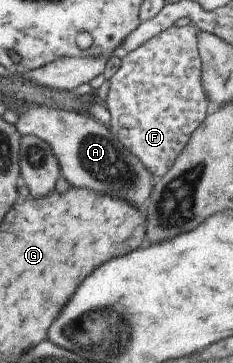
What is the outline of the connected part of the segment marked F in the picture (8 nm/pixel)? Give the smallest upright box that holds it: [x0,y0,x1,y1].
[102,22,209,179]

